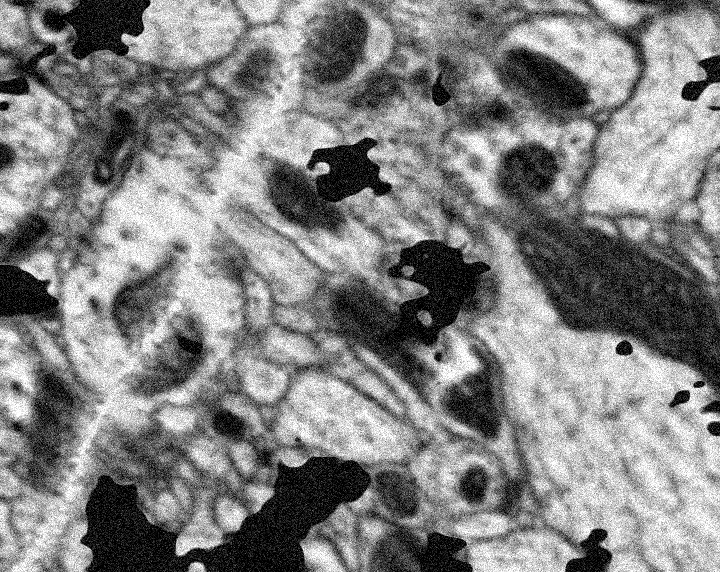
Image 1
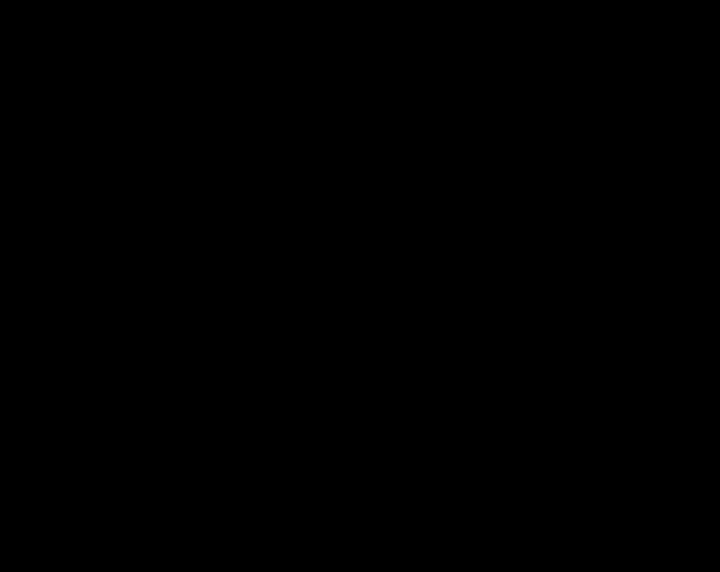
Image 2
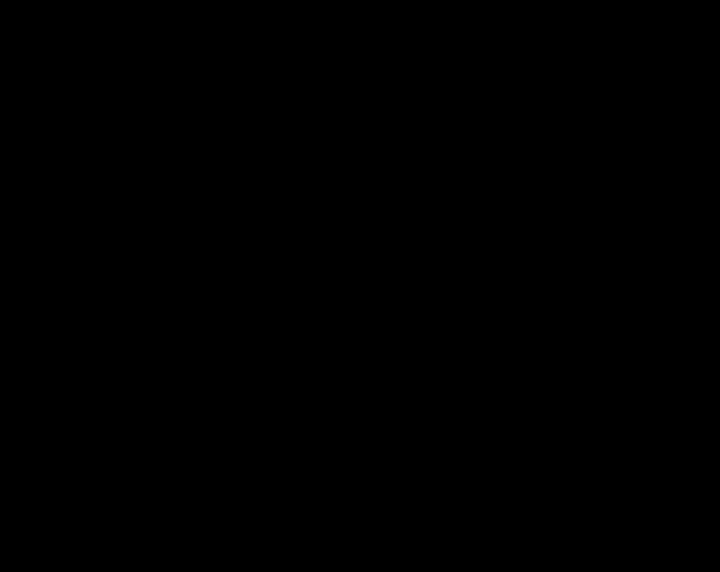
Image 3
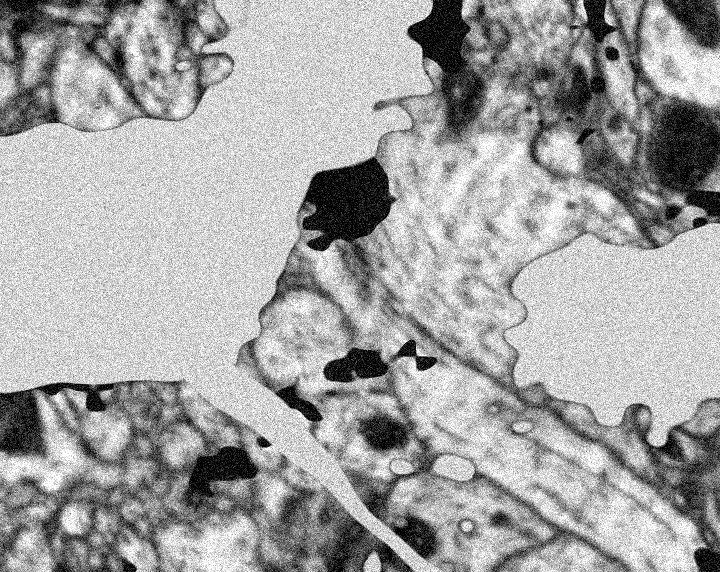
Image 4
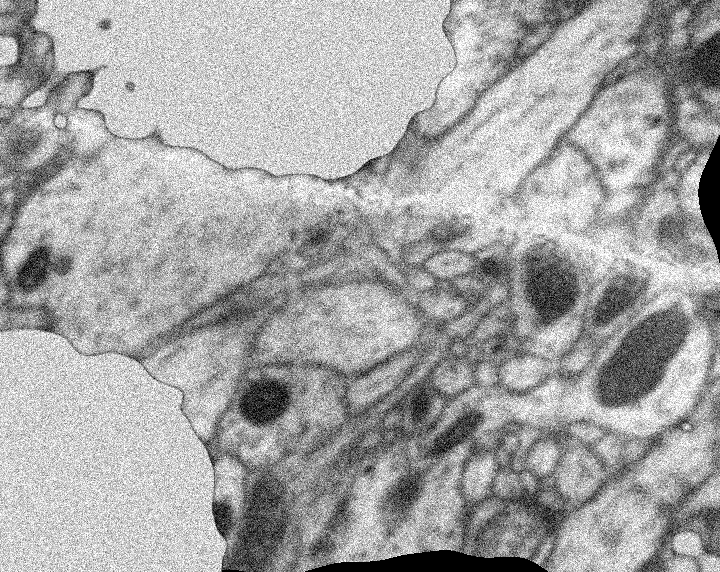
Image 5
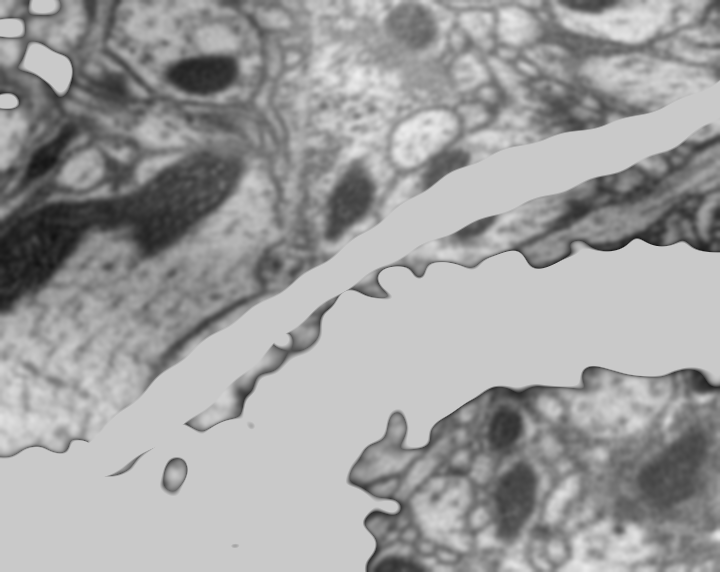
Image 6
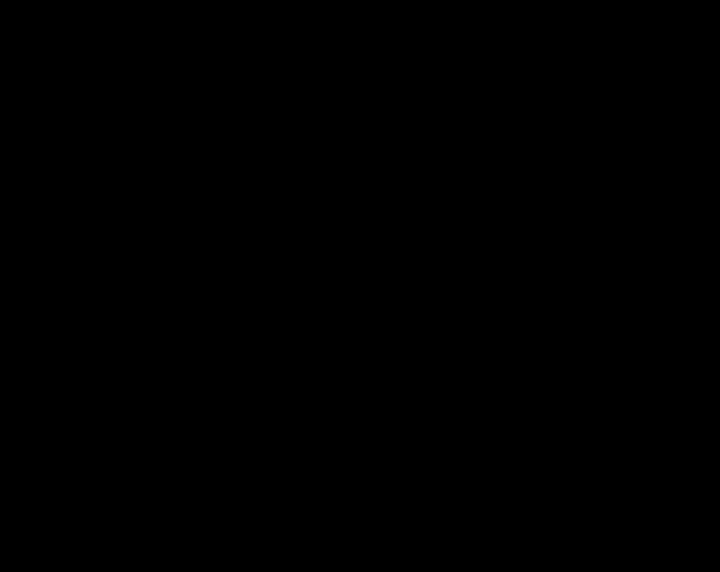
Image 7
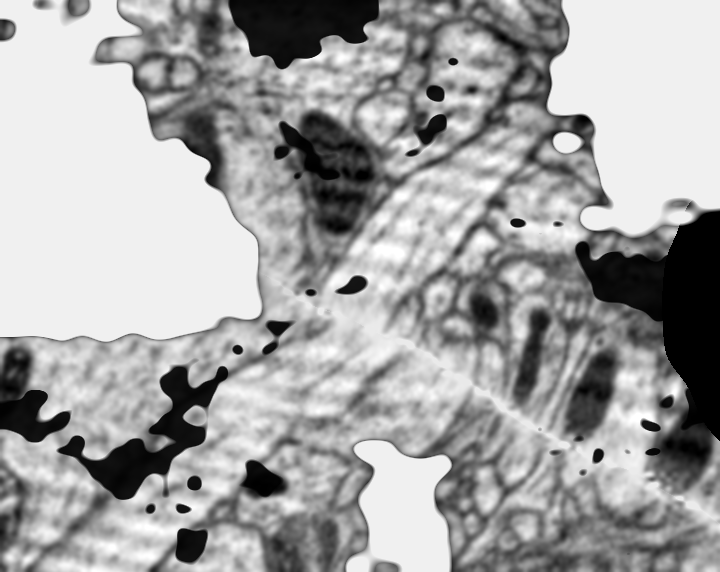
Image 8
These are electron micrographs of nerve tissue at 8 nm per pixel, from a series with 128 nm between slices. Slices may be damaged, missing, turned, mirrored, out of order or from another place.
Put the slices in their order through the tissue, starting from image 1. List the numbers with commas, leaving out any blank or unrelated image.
1, 6, 8, 4, 5

